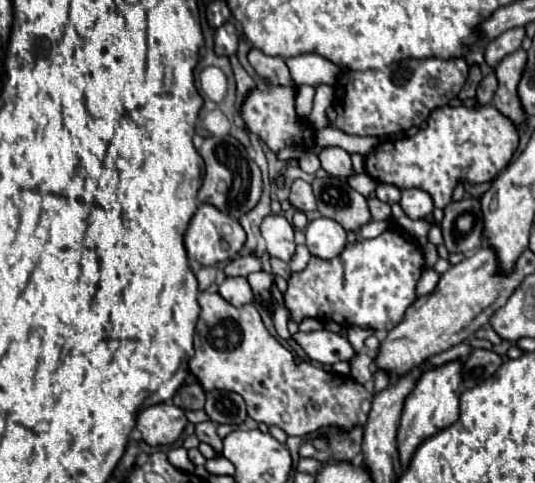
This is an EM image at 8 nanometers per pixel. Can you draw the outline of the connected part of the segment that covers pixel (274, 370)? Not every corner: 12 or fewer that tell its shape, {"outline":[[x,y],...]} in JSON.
{"outline":[[199,293],[189,371],[291,437],[365,425],[373,395],[295,363],[253,303]]}

